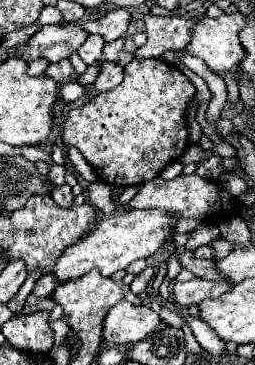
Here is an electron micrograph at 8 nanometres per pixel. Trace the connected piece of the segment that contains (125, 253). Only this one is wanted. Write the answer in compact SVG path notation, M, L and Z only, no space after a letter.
M131 210L131 212L115 212L111 216L103 216L97 226L79 242L61 254L55 268L51 270L59 282L73 280L77 276L83 276L91 270L99 270L101 276L111 276L117 270L127 268L133 260L149 258L153 256L167 238L175 234L175 222L179 220L179 214L167 212L167 210Z

